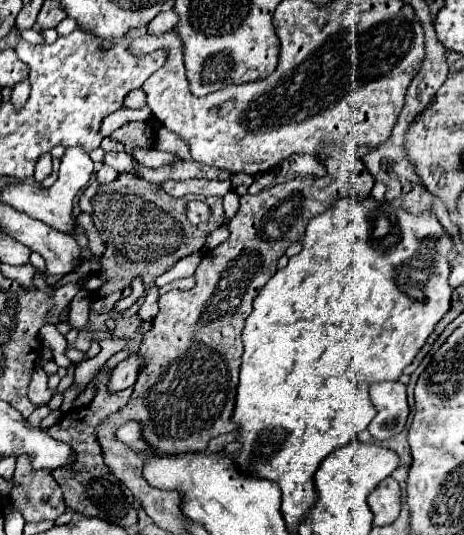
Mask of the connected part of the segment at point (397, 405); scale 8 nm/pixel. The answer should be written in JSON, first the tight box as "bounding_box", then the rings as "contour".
{"bounding_box":[369,382,409,440],"contour":[[[377,382],[369,388],[369,396],[373,406],[377,408],[377,416],[369,424],[369,434],[375,440],[387,440],[399,434],[405,428],[409,416],[407,392],[401,382]]]}

